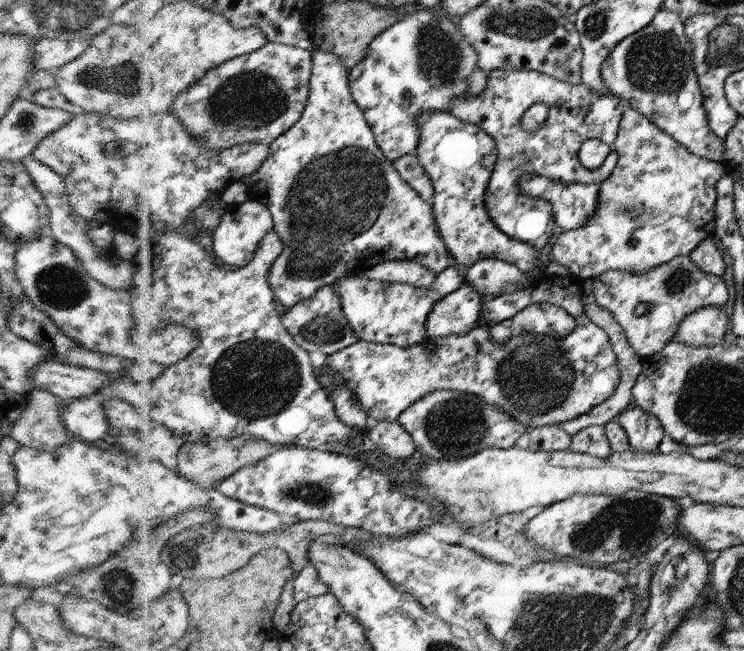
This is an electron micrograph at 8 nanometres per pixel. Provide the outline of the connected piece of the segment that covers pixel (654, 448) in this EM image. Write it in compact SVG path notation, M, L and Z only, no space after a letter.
M629 406L615 421L626 430L631 449L638 452L658 452L665 433L659 421L651 413L638 406Z

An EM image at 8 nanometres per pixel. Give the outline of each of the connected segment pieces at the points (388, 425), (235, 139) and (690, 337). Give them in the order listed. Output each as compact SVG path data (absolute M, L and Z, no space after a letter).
M397 420L374 421L370 437L378 447L394 458L410 458L417 451L414 438Z
M271 41L262 50L229 61L178 96L172 111L208 150L247 142L272 145L303 120L314 77L313 50Z
M704 306L690 312L676 330L672 343L682 342L692 347L720 345L728 330L728 318L722 306Z

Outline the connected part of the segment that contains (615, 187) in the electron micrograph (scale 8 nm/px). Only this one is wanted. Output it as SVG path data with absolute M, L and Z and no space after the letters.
M626 106L620 120L618 136L609 148L619 153L619 162L611 176L600 184L598 208L582 228L562 232L552 247L549 262L566 266L573 275L592 279L612 270L632 270L634 274L650 272L678 256L691 256L704 240L715 235L718 183L727 166L700 158L687 150L675 137L663 132L636 108Z

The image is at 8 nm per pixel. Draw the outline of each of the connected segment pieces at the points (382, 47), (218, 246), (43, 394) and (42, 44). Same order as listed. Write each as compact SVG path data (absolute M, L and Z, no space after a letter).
M419 5L402 20L389 27L370 44L369 58L362 60L352 72L352 92L364 110L368 122L375 129L378 145L387 154L388 160L399 160L402 156L415 153L420 144L420 120L422 112L449 112L454 100L471 93L468 79L478 67L478 52L468 44L456 20L438 16L432 10Z
M249 201L226 207L226 216L214 235L214 252L229 266L248 267L256 258L264 240L274 232L275 218L268 206L260 201Z
M35 388L22 416L10 430L20 447L50 453L68 443L71 438L61 422L63 401L44 388Z
M78 33L69 35L69 37L71 37L69 40L63 37L37 39L34 56L32 56L34 71L49 68L60 69L64 64L75 60L86 51L89 46L88 40L82 40Z

